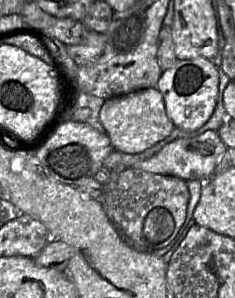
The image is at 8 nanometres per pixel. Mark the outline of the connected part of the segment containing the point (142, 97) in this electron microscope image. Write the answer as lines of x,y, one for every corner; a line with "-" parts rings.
147,88
104,101
99,113
114,150
126,154
139,154
168,137
174,129
166,114
163,96
156,88

